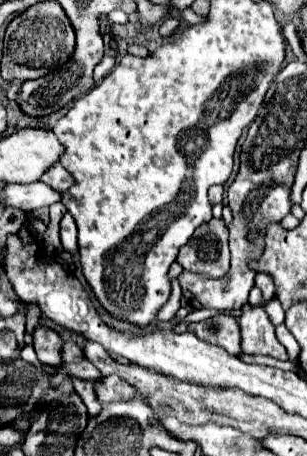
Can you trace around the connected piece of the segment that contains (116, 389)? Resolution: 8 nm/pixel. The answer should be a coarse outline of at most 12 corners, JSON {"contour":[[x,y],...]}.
{"contour":[[119,375],[99,377],[95,393],[101,405],[141,399],[131,383]]}

